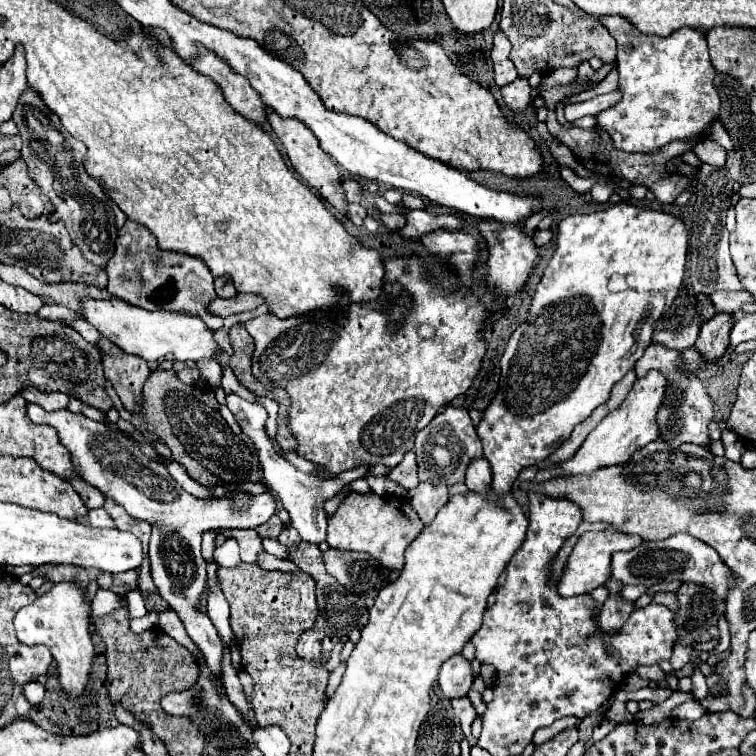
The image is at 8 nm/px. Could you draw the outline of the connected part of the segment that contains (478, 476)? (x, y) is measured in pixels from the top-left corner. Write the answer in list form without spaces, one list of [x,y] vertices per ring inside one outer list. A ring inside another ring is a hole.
[[[480,458],[480,460],[470,462],[470,466],[466,470],[466,478],[464,478],[464,484],[468,486],[468,490],[486,494],[490,482],[492,482],[492,470],[490,470],[488,460]]]

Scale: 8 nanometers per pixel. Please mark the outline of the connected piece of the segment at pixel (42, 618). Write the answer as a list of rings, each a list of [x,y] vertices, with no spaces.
[[[58,582],[32,604],[18,610],[14,618],[16,636],[22,644],[42,644],[52,652],[52,658],[56,662],[56,676],[68,700],[78,700],[80,696],[84,696],[90,684],[92,662],[96,656],[90,630],[90,612],[90,600],[86,598],[86,590],[78,582]]]

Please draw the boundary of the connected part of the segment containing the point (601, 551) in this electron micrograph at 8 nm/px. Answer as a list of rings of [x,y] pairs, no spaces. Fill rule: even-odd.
[[[606,528],[606,530],[600,530],[600,532],[584,532],[578,538],[578,544],[574,546],[574,552],[570,554],[570,558],[566,562],[562,582],[558,584],[558,592],[562,596],[578,596],[578,594],[592,592],[594,588],[602,586],[604,582],[608,582],[612,578],[612,554],[620,552],[620,550],[622,552],[632,550],[640,544],[642,544],[642,538],[622,534],[616,528]]]

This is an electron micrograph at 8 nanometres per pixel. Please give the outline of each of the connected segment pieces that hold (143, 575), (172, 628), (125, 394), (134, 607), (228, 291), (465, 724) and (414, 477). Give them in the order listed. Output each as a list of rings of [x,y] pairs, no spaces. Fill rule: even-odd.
[[[148,560],[140,568],[140,586],[142,586],[142,592],[146,592],[146,594],[154,594],[156,592],[156,586],[154,586],[154,582],[150,578],[150,564],[148,564]]]
[[[174,610],[166,612],[166,614],[158,614],[160,616],[160,630],[164,630],[168,636],[172,636],[176,642],[180,642],[184,648],[188,648],[194,657],[202,655],[200,648],[192,642],[192,638],[186,634],[186,628],[182,624],[182,620],[178,618],[178,614]]]
[[[100,338],[98,342],[102,350],[102,364],[106,380],[112,384],[126,410],[132,414],[140,414],[142,410],[142,386],[150,374],[146,360],[124,354],[118,346],[114,346],[108,338]]]
[[[130,592],[126,598],[128,598],[128,608],[130,608],[130,616],[132,616],[132,618],[142,618],[142,616],[146,616],[146,608],[144,608],[142,596],[140,596],[138,592]]]
[[[218,276],[218,278],[214,280],[214,288],[216,288],[216,294],[218,294],[220,298],[232,298],[232,296],[238,294],[236,288],[234,288],[234,284],[232,284],[232,278],[230,278],[230,276]]]
[[[464,696],[464,698],[452,700],[452,708],[454,708],[454,714],[460,718],[460,724],[462,724],[462,730],[466,734],[466,738],[470,738],[470,726],[478,718],[478,712],[476,712],[474,704],[470,702],[470,698]]]
[[[408,452],[408,454],[406,454],[406,458],[404,458],[398,466],[394,466],[386,478],[394,480],[394,482],[398,482],[398,484],[400,484],[400,486],[404,486],[406,490],[416,488],[416,486],[420,484],[416,454],[414,454],[414,452]]]

